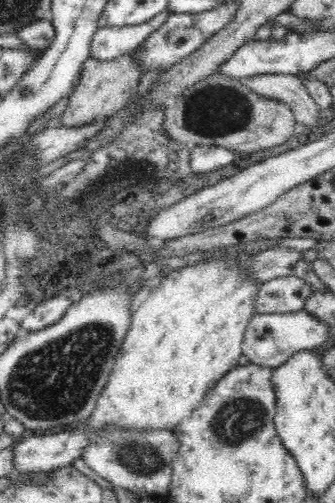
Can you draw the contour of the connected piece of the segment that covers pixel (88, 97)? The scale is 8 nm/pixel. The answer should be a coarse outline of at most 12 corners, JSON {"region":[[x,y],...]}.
{"region":[[88,57],[61,125],[110,118],[139,92],[138,57]]}

